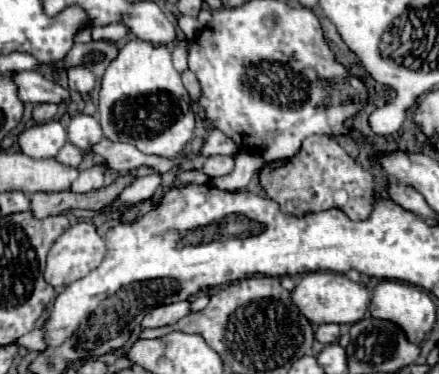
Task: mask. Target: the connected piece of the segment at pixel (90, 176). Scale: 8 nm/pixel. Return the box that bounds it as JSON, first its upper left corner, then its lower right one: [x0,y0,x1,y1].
[72,162,108,192]

